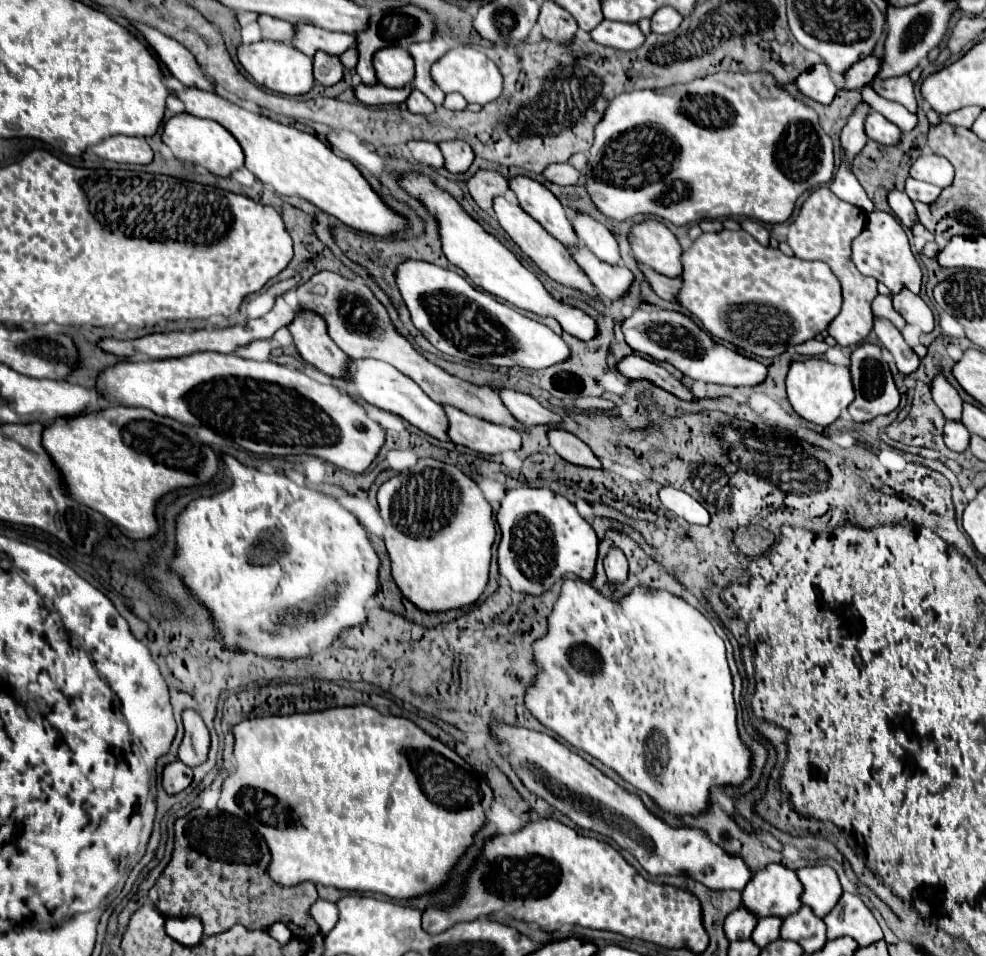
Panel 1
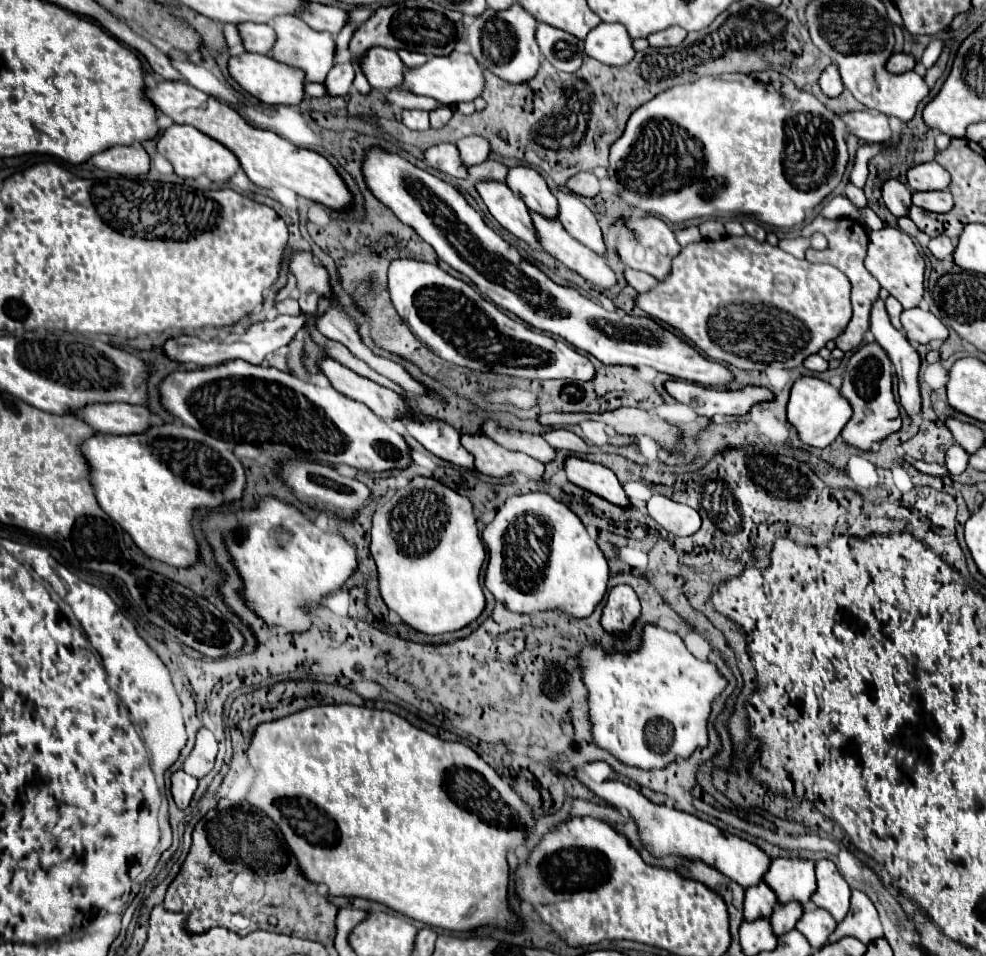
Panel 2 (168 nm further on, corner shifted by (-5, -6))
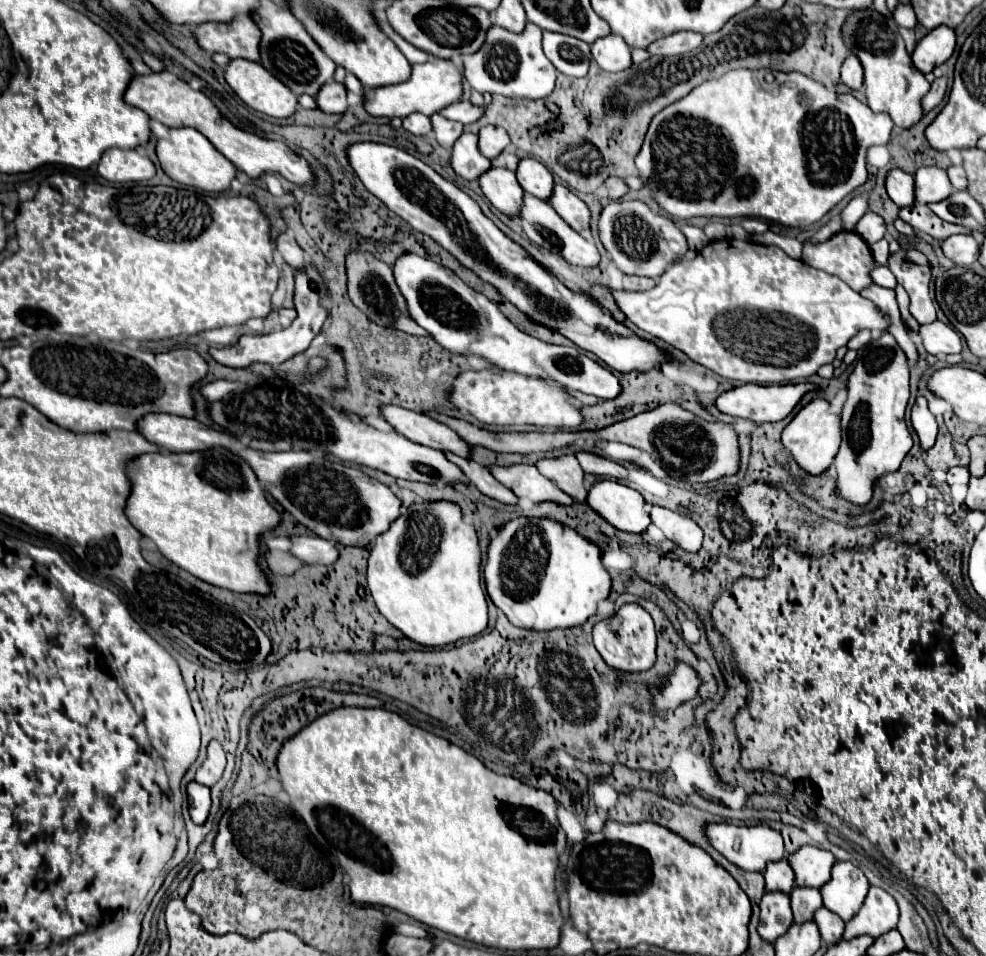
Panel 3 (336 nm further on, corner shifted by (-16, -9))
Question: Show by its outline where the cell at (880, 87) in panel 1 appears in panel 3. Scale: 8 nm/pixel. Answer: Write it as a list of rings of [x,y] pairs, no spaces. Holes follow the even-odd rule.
[[[872,6],[868,10],[854,10],[848,14],[842,26],[844,44],[852,54],[860,58],[864,66],[864,88],[868,106],[874,112],[884,112],[900,128],[912,128],[922,116],[922,98],[930,90],[924,74],[918,72],[906,52],[904,40],[898,32],[898,24],[892,16],[882,16]]]

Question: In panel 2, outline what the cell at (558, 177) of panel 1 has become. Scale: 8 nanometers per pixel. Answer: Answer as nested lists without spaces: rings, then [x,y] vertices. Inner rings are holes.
[[[577,173],[573,179],[569,179],[567,189],[581,197],[595,197],[599,193],[599,179],[593,173]]]

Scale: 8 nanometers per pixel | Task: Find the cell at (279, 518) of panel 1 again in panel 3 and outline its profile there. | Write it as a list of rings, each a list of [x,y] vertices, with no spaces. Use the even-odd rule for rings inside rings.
[[[290,536],[288,540],[292,544],[290,554],[296,556],[302,564],[332,566],[338,560],[338,550],[318,536]]]

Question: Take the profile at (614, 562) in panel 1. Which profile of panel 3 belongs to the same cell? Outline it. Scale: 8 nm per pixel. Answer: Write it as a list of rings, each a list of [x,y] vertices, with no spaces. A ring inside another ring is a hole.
[[[624,604],[612,618],[594,626],[594,644],[608,666],[622,672],[648,670],[656,660],[656,630],[652,616],[640,604]]]

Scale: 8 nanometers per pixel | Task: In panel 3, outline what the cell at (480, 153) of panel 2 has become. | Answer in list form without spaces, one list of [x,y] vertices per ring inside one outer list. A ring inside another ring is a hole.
[[[484,126],[478,132],[478,148],[486,158],[496,158],[510,144],[508,134],[496,126]]]

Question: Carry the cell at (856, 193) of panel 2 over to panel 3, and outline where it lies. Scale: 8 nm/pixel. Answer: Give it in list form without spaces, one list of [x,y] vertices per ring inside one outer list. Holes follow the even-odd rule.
[[[868,210],[868,212],[858,220],[858,224],[856,224],[856,232],[864,238],[864,242],[874,244],[874,242],[878,242],[880,238],[884,238],[884,234],[886,234],[884,218]]]

